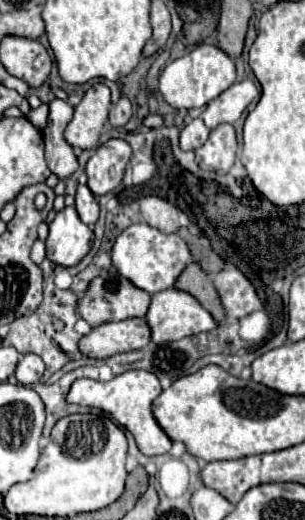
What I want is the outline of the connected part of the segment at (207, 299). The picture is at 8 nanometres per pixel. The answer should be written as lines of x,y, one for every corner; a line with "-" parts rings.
190,263
184,267
184,273
176,279
176,289
190,293
192,297
198,299
198,303
216,319
216,323
224,321
224,309
220,305
218,293
212,285
212,277
200,269
198,263

